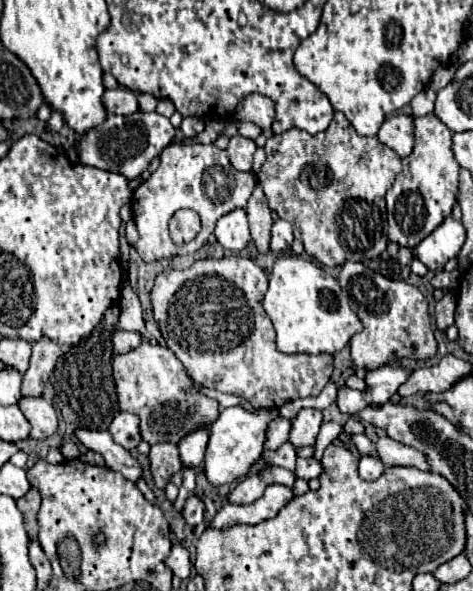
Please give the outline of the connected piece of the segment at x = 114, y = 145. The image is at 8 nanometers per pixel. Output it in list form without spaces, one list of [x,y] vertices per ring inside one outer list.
[[[135,112],[131,116],[115,116],[109,114],[107,120],[85,134],[79,142],[79,154],[81,154],[81,164],[95,166],[101,170],[109,172],[119,172],[127,176],[129,180],[137,178],[147,170],[149,162],[171,142],[175,140],[175,128],[169,122],[167,116],[159,112]]]

